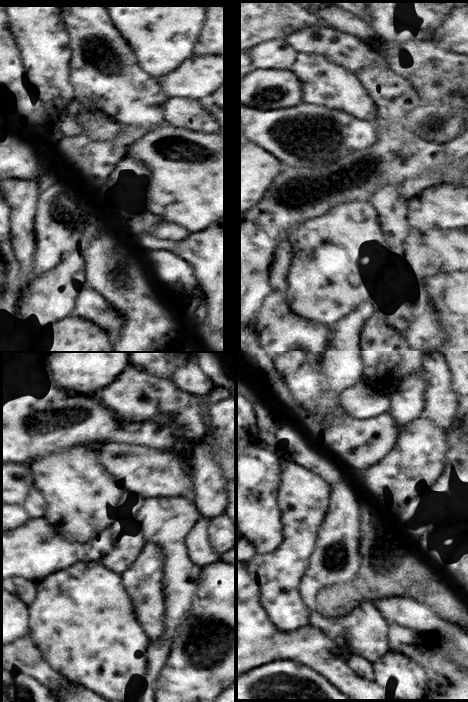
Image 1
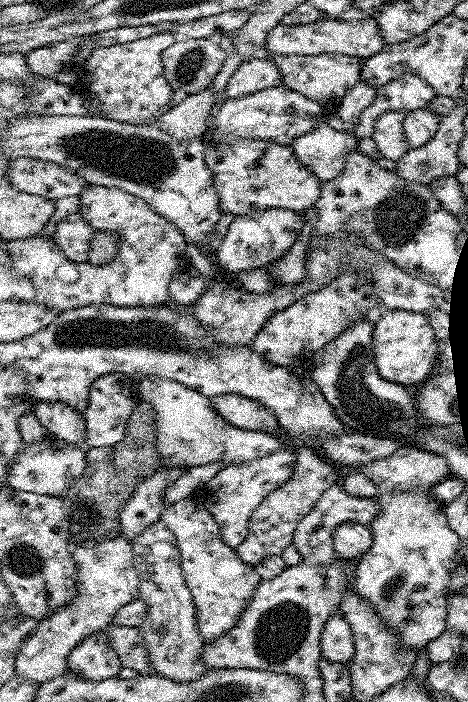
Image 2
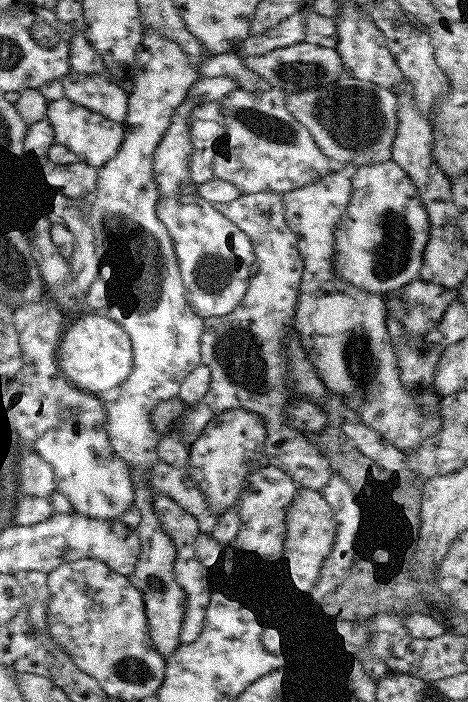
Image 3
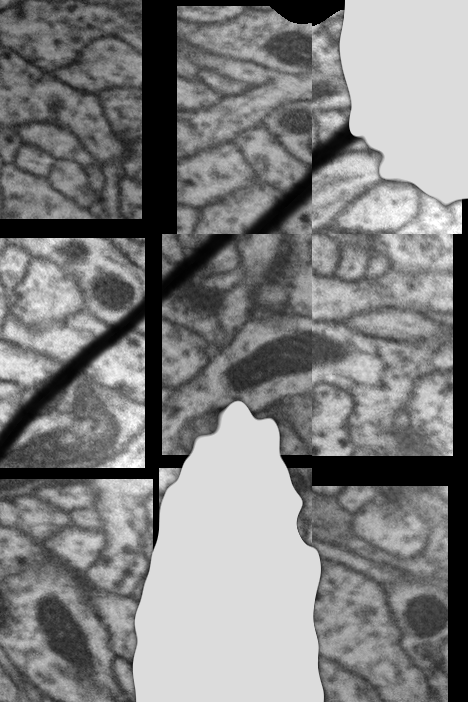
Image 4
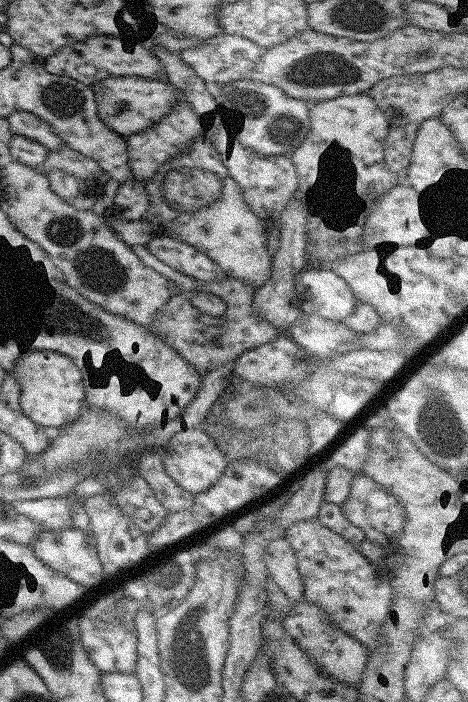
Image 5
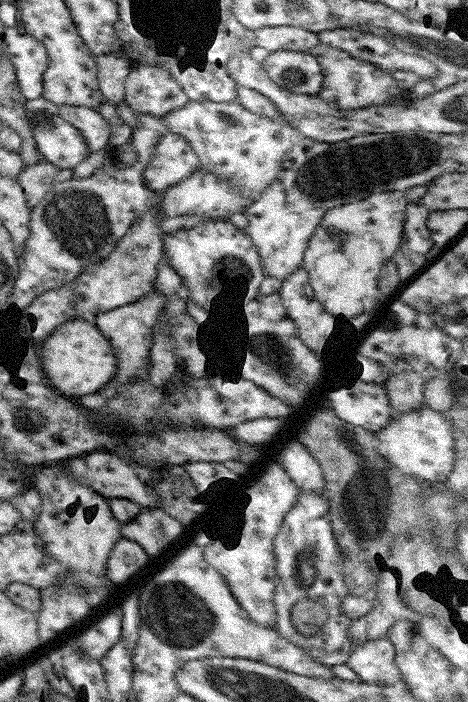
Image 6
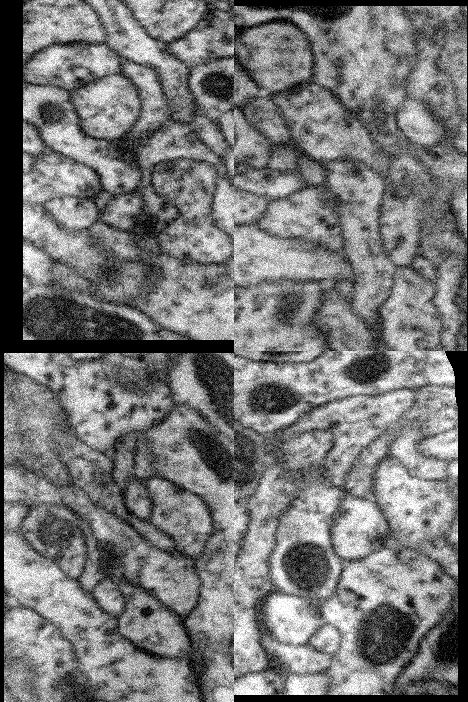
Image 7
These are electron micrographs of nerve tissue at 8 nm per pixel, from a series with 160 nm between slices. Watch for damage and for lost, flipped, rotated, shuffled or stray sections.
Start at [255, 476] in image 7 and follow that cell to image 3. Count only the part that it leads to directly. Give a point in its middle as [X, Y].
[302, 68]

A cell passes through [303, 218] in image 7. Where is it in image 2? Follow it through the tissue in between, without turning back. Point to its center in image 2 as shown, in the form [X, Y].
[312, 537]

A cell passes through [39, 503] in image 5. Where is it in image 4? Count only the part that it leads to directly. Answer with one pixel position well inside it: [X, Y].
[80, 496]

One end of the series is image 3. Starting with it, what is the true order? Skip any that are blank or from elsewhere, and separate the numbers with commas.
3, 1, 6, 2, 4, 5, 7

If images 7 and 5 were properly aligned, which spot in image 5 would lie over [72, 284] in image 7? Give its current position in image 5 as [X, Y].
[61, 279]

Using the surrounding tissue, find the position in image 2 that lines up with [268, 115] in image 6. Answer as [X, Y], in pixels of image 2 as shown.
[210, 102]

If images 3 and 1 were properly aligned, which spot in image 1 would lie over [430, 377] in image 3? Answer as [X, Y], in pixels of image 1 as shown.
[397, 393]

